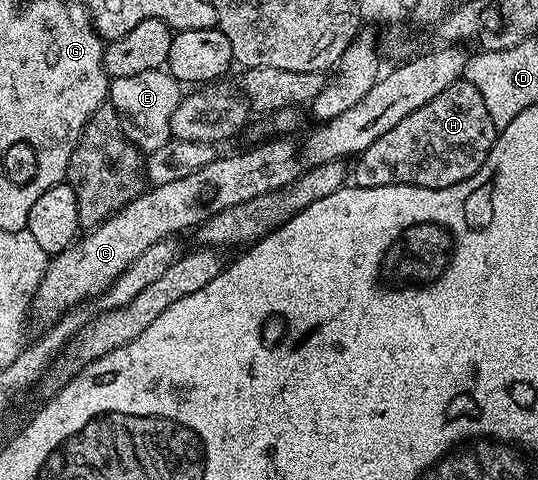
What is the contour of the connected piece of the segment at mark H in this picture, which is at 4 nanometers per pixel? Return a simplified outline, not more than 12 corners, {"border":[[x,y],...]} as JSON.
{"border":[[463,79],[355,158],[355,188],[454,187],[498,130]]}

